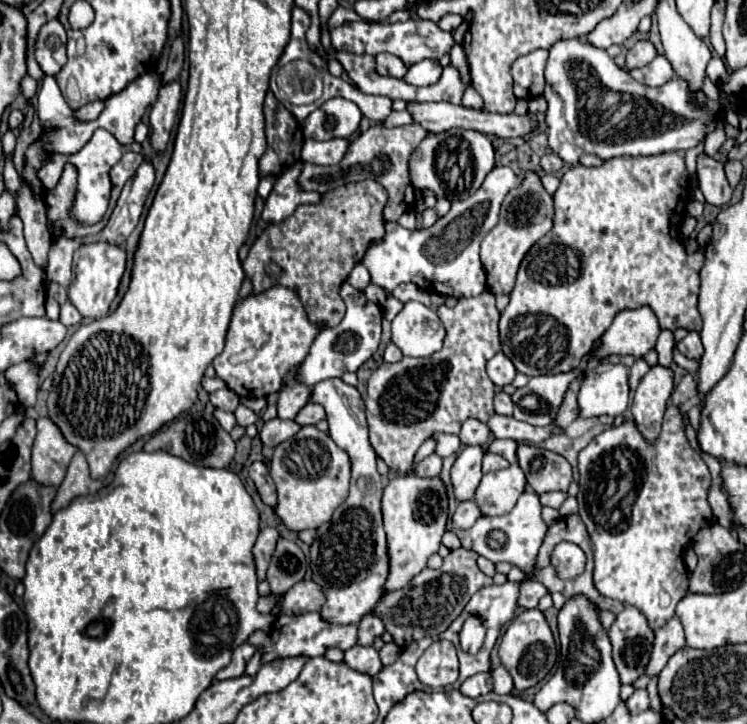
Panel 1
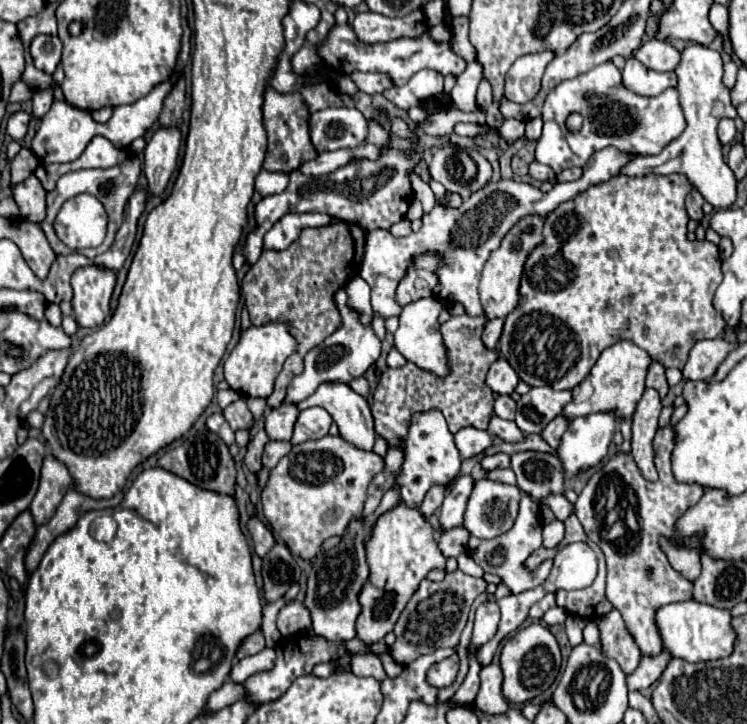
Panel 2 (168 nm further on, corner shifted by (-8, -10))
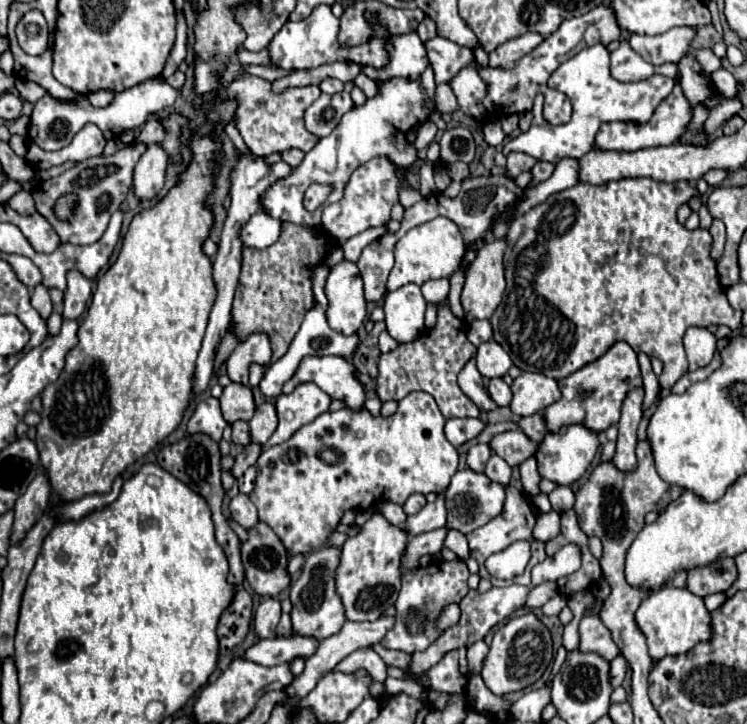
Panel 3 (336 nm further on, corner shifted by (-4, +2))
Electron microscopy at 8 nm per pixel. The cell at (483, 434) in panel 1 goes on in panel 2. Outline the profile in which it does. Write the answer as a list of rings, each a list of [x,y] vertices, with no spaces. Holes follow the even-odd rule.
[[[463,428],[455,434],[455,446],[461,458],[471,458],[471,456],[485,452],[491,446],[491,436],[485,430]]]

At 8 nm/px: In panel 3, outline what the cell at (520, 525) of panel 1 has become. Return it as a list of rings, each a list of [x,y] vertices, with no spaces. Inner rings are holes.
[[[507,486],[507,500],[505,500],[503,512],[501,512],[497,518],[493,518],[489,524],[485,524],[485,526],[481,526],[481,528],[477,528],[477,530],[473,530],[473,532],[467,534],[467,542],[469,542],[471,556],[479,562],[479,574],[481,574],[481,578],[491,580],[493,586],[507,586],[507,584],[509,584],[507,580],[499,580],[499,578],[489,576],[489,572],[487,572],[487,568],[485,568],[485,560],[487,560],[491,554],[495,554],[495,552],[505,550],[509,544],[513,544],[513,542],[517,542],[517,540],[529,540],[529,542],[531,542],[531,552],[533,552],[533,556],[531,556],[531,560],[529,560],[529,566],[527,566],[527,570],[525,570],[525,574],[519,576],[515,582],[519,582],[519,584],[529,584],[529,582],[531,582],[531,568],[533,568],[535,564],[539,564],[541,560],[547,558],[547,554],[545,554],[545,544],[533,540],[533,536],[531,536],[533,526],[535,526],[535,518],[537,518],[537,514],[535,514],[535,510],[533,510],[533,506],[531,506],[531,502],[529,502],[529,496],[527,496],[525,492],[513,488],[513,486]]]

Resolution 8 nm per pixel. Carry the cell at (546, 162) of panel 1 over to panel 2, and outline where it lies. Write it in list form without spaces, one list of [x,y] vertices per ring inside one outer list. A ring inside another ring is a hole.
[[[531,162],[531,164],[529,164],[529,176],[531,176],[531,178],[535,178],[535,180],[545,182],[545,180],[553,180],[555,172],[553,172],[549,166],[545,166],[545,164]]]

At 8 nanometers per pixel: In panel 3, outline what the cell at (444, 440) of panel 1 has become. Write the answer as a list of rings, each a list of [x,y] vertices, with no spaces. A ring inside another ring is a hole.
[[[411,392],[399,402],[391,418],[373,418],[367,410],[325,412],[311,424],[299,428],[287,442],[267,448],[257,460],[257,482],[249,498],[259,510],[259,520],[269,524],[291,554],[309,554],[325,546],[339,524],[343,512],[367,508],[379,500],[405,504],[413,492],[445,492],[451,476],[457,472],[457,450],[443,434],[445,416],[427,392]]]

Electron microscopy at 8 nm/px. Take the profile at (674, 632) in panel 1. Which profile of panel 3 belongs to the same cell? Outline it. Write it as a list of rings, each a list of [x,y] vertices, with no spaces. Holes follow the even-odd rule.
[[[617,656],[611,662],[611,684],[613,684],[613,688],[617,688],[617,686],[623,684],[627,672],[629,672],[629,664],[625,664],[625,658],[623,656]]]

